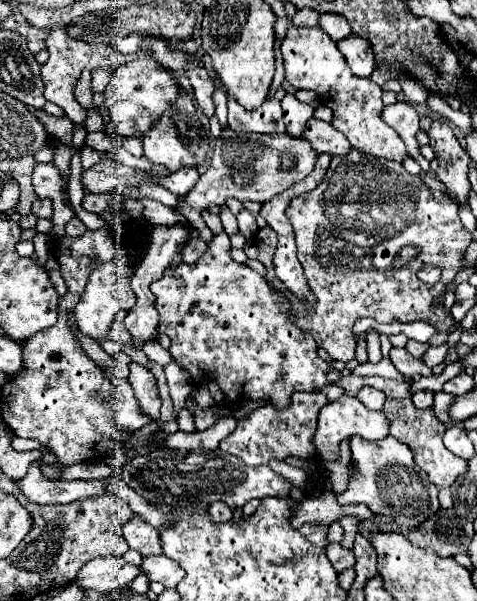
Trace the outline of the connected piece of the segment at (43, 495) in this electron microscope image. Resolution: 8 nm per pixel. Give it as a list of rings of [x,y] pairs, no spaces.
[[[39,463],[29,465],[29,473],[17,481],[25,497],[39,505],[51,503],[71,503],[87,497],[99,497],[109,493],[109,477],[107,479],[91,479],[91,481],[49,481],[43,477]]]

